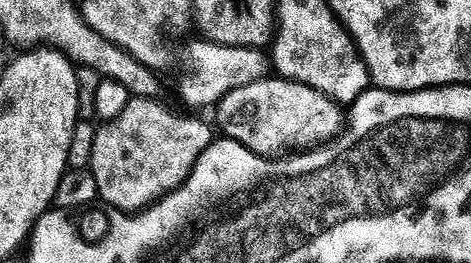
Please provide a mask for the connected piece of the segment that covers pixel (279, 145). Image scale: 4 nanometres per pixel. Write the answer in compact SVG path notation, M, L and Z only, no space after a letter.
M285 79L257 81L232 91L216 106L218 125L225 136L267 159L301 155L329 145L344 128L344 109L307 85Z

